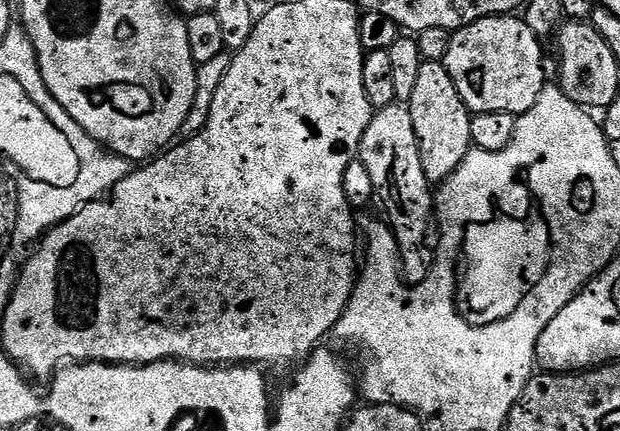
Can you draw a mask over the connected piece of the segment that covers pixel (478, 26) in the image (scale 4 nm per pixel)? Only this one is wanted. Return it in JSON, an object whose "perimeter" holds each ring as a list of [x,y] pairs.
{"perimeter":[[[519,16],[482,18],[451,34],[449,52],[443,65],[453,76],[457,92],[472,115],[481,112],[509,112],[521,115],[529,112],[548,85],[543,67],[544,43]]]}

